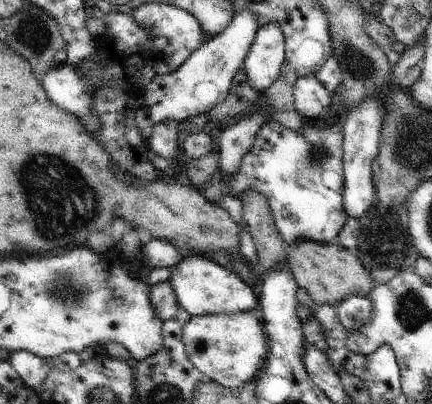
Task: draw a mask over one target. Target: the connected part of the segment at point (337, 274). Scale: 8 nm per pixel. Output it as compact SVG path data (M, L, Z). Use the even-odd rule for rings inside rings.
M300 241L286 246L287 263L294 275L294 281L300 288L306 289L317 308L322 305L336 306L348 297L368 298L374 289L375 282L370 277L364 263L349 253L344 247L333 243L316 243L316 241Z

